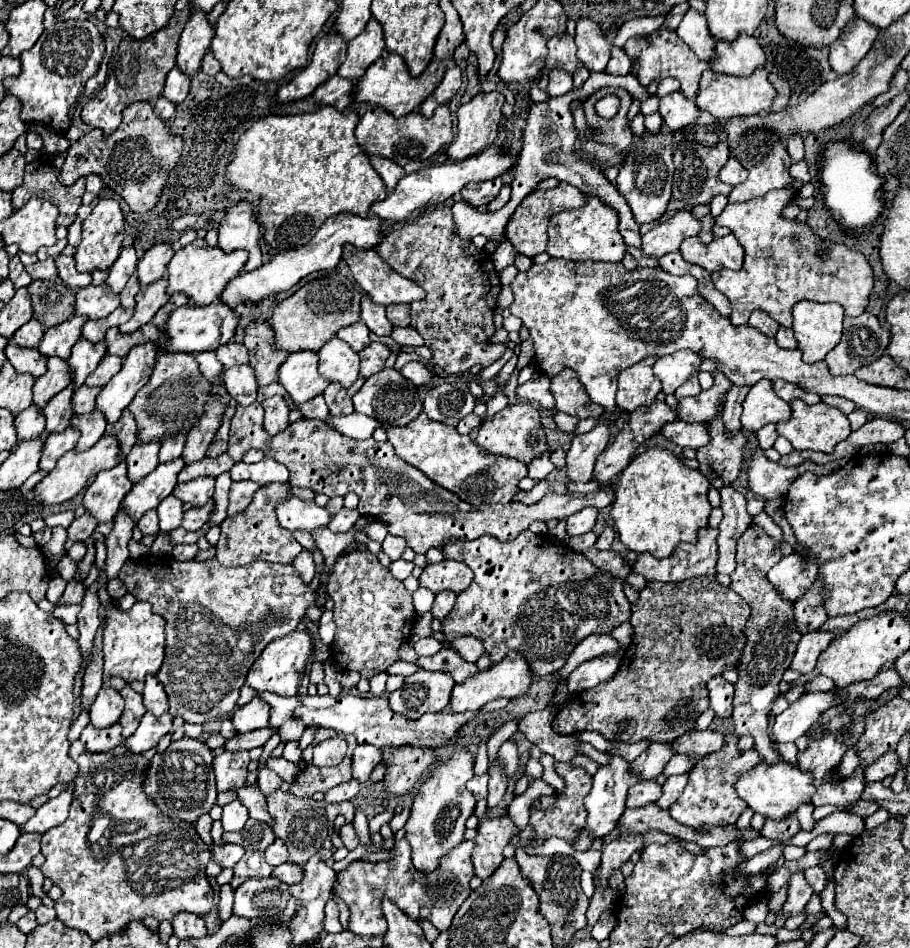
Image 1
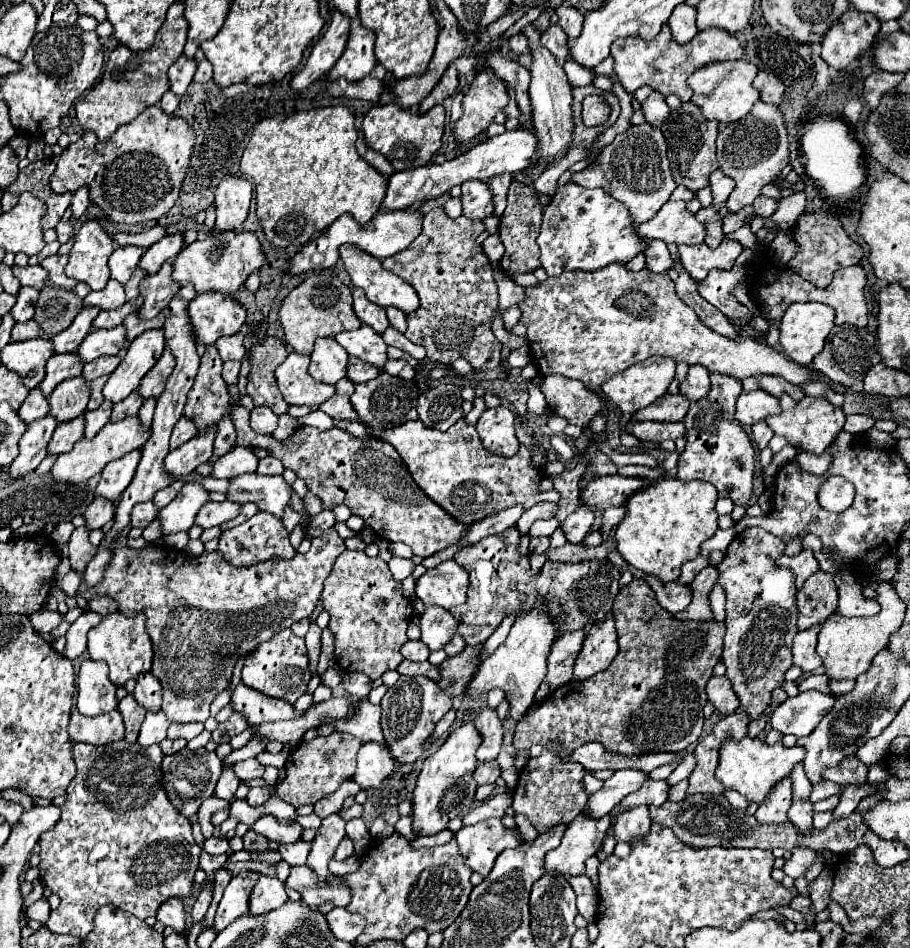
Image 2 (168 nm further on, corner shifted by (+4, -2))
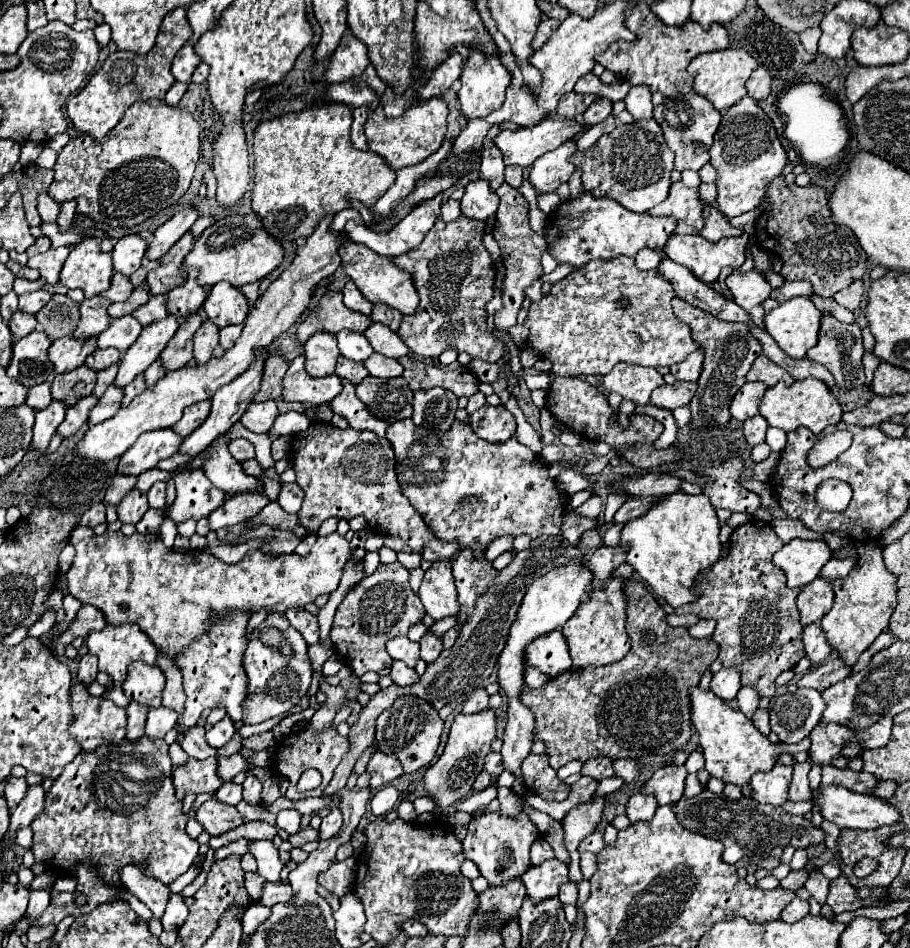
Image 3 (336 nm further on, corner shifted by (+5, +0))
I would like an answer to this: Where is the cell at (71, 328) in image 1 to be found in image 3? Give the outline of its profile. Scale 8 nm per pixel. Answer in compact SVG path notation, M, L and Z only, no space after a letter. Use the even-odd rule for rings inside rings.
M95 296L89 300L81 302L81 320L77 330L73 332L73 336L77 338L89 338L89 336L97 336L103 330L109 328L109 300L103 296Z

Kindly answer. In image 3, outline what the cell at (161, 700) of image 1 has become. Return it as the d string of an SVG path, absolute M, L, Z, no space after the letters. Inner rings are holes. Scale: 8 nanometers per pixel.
M133 662L129 666L123 690L131 702L143 706L161 706L163 688L165 676L157 666L149 666L145 662Z

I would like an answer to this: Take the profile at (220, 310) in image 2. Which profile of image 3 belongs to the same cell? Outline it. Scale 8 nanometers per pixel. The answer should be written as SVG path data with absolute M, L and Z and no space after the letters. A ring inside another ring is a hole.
M219 282L211 288L203 310L207 318L217 324L217 328L225 328L229 324L241 324L249 312L249 302L243 292L227 282Z

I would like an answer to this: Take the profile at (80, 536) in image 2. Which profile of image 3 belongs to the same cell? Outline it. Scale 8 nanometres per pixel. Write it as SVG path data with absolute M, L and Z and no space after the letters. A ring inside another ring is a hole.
M77 526L71 532L71 544L75 548L75 560L65 574L71 596L83 604L99 608L107 624L117 626L123 622L135 622L155 642L155 646L167 646L167 654L171 654L171 658L179 654L179 650L187 646L191 638L199 638L199 634L203 634L203 630L211 624L211 616L215 612L233 608L257 612L261 608L267 608L269 612L283 614L287 608L303 608L319 594L331 594L337 590L343 576L343 566L351 556L351 544L337 532L319 536L307 556L285 554L273 558L255 550L253 554L243 556L237 564L225 564L201 550L187 550L179 554L167 548L157 534L135 532L133 536L123 536L121 532L107 530L105 534L95 536L91 526Z

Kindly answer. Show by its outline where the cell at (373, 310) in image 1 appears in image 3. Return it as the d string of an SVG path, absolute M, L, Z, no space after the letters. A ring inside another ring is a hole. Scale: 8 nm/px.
M349 280L347 284L345 284L345 288L343 288L343 300L345 300L345 306L347 308L351 308L351 310L355 310L355 312L361 312L361 314L365 314L365 316L369 316L371 314L371 302L367 300L367 298L363 298L363 294L357 290L357 286Z

